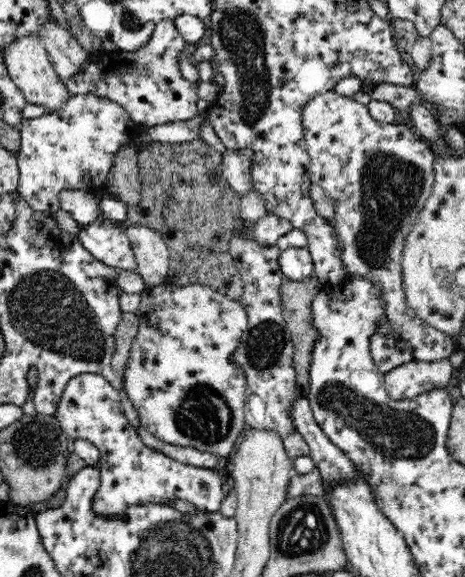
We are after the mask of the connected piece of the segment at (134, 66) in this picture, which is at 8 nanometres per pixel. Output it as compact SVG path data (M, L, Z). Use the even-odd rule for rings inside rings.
M164 19L156 23L149 43L143 45L140 49L134 50L128 57L124 50L100 51L98 56L88 55L88 61L84 65L82 72L72 75L65 80L68 95L80 95L80 93L89 93L96 97L105 97L110 101L115 101L127 110L130 117L138 123L148 127L155 125L169 124L179 121L192 120L198 115L198 93L196 86L188 81L180 72L180 57L182 57L186 45L186 40L177 30L173 19Z

